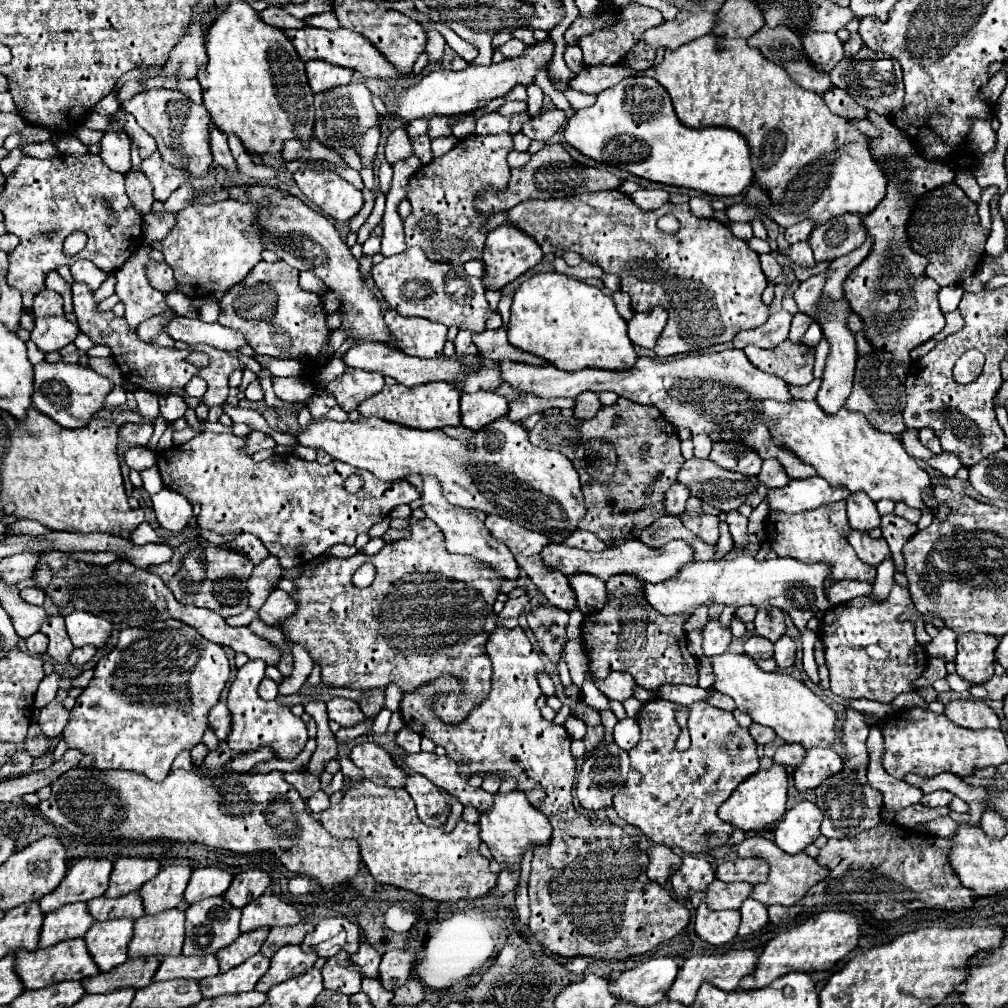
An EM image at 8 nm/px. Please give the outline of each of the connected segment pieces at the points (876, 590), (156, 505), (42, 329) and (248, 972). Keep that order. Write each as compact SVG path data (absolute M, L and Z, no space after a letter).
M887 560L885 564L881 562L881 566L877 568L877 578L875 578L875 584L873 584L873 590L869 594L869 598L873 602L883 602L887 600L891 588L893 588L893 574L895 574L895 566L893 566L893 560Z
M163 488L159 494L153 496L153 510L159 524L171 532L181 532L193 518L191 502L169 488Z
M47 316L47 318L35 320L31 340L43 354L49 354L49 352L59 352L61 348L71 344L77 334L79 334L79 328L69 318Z
M255 954L241 966L231 968L229 972L203 978L199 982L203 998L217 998L225 994L239 994L239 992L251 992L259 978L269 970L269 958Z

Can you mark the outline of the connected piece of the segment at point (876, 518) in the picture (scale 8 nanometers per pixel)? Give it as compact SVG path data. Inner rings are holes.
M857 492L847 498L847 516L851 528L859 532L869 532L881 526L881 516L875 508L875 502L871 502L865 492Z

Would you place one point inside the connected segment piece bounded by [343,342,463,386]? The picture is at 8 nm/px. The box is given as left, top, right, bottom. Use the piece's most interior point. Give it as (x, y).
(385, 358)

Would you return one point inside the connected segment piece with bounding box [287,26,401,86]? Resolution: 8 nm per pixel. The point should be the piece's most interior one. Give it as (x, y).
(344, 48)

